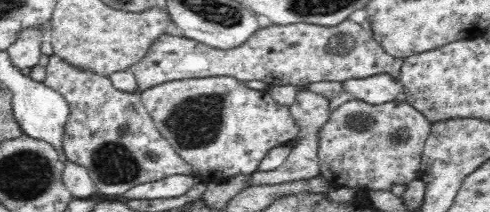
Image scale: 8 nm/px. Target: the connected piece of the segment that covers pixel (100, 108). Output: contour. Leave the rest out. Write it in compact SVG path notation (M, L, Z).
M52 54L45 67L44 85L60 93L70 106L70 113L65 123L63 148L66 161L72 161L85 167L91 175L94 185L102 195L123 195L133 187L155 182L173 175L192 176L197 180L197 171L176 153L176 150L162 137L154 119L142 104L140 93L119 91L112 77L104 77L92 70L81 70L66 63Z

